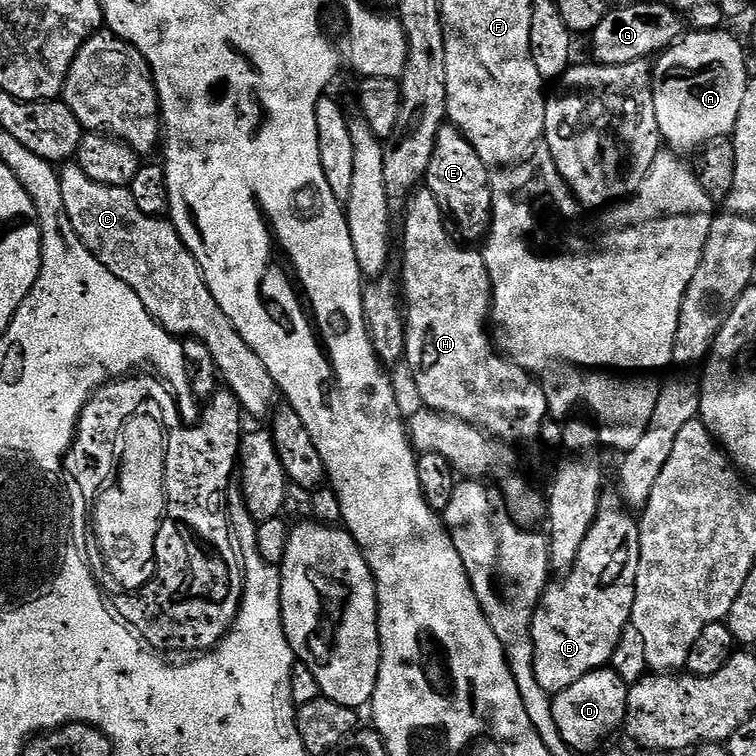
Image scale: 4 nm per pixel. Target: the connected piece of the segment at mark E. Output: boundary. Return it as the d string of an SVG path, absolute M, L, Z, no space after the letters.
M445 122L438 130L438 138L434 138L434 154L430 154L426 186L430 194L438 198L438 206L445 221L451 225L461 241L483 241L487 237L488 227L492 224L490 169L482 162L482 158L478 158L478 150L470 146L468 139L451 122Z

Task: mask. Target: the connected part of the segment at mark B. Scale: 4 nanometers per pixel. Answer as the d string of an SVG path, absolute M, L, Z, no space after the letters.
M605 491L600 497L600 509L590 526L590 532L582 542L582 550L578 550L574 566L549 583L532 612L534 678L538 678L538 686L542 686L542 690L550 694L560 693L573 686L583 675L611 665L614 646L618 646L622 630L630 627L639 557L640 526L637 517L615 491Z

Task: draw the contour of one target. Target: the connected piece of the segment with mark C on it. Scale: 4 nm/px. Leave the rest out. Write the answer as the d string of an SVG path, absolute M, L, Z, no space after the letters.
M75 162L65 163L59 173L62 202L66 202L70 226L74 226L78 238L92 251L94 258L142 298L142 306L146 306L166 331L177 338L206 342L206 350L210 350L210 358L214 358L223 387L236 395L245 413L260 420L271 417L278 404L278 389L274 378L270 378L270 370L262 366L262 358L246 346L242 334L238 334L230 318L222 314L222 306L214 302L214 294L210 294L210 286L206 286L198 262L190 250L186 250L171 219L142 214L142 210L134 206L134 198L127 188L102 186L86 178Z

